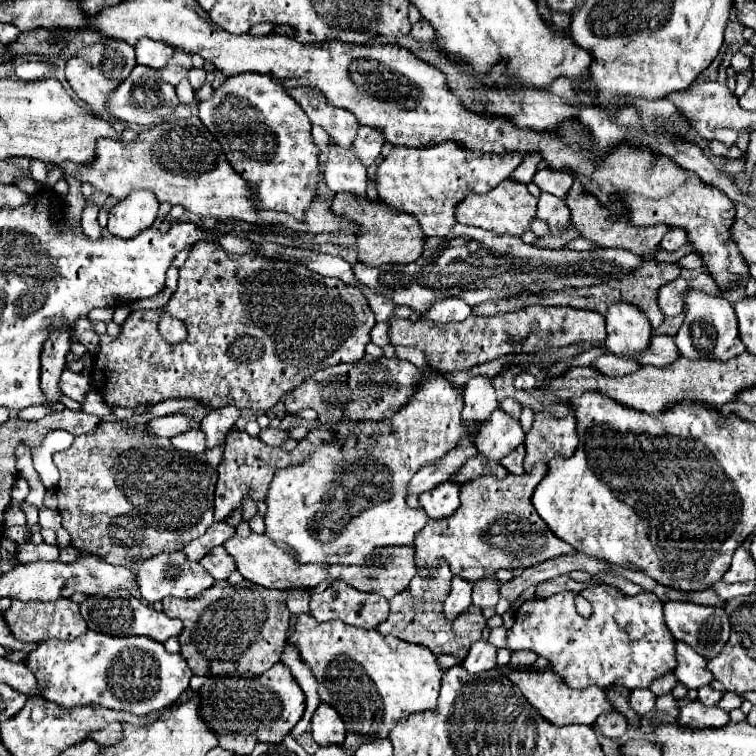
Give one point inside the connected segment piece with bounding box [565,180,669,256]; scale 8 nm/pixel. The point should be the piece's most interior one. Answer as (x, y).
(605, 227)

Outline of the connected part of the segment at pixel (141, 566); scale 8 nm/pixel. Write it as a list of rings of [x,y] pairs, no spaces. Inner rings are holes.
[[[163,552],[163,554],[147,558],[147,560],[135,560],[135,576],[139,580],[141,598],[151,604],[159,602],[167,596],[195,598],[199,592],[203,592],[215,584],[211,574],[199,562],[191,564],[181,552]]]

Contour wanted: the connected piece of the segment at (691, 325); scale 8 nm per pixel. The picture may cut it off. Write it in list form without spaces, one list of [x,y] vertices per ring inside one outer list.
[[[687,290],[683,298],[685,298],[685,320],[675,336],[675,344],[681,356],[687,356],[689,360],[711,358],[711,360],[725,362],[745,352],[743,342],[739,340],[739,332],[737,332],[735,310],[725,298],[707,296],[699,290],[697,292]]]

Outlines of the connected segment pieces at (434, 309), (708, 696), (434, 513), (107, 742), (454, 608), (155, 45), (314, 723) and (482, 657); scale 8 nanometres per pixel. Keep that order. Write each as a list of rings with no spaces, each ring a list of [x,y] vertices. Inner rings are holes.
[[[445,298],[431,306],[429,320],[433,320],[433,322],[465,320],[469,314],[471,314],[471,306],[465,304],[461,298]]]
[[[703,686],[703,688],[699,688],[699,692],[697,692],[697,700],[699,700],[701,704],[705,704],[705,706],[717,706],[721,698],[723,698],[723,694],[717,692],[717,690],[713,690],[711,686]]]
[[[443,482],[437,488],[423,492],[419,496],[419,502],[431,520],[449,518],[461,504],[459,502],[459,486],[453,482]]]
[[[119,722],[109,724],[103,732],[93,732],[91,740],[95,740],[101,746],[115,746],[117,742],[123,740],[123,726]]]
[[[457,576],[453,578],[453,588],[443,604],[443,616],[447,616],[447,620],[457,618],[459,614],[463,614],[469,604],[471,604],[471,584],[467,584],[465,580],[459,580]]]
[[[143,38],[143,40],[137,40],[135,42],[135,58],[137,58],[137,64],[143,64],[143,66],[149,66],[149,68],[165,68],[169,58],[173,56],[173,48],[163,44],[163,42],[155,42],[151,38]]]
[[[319,704],[319,708],[315,710],[315,714],[311,718],[311,732],[313,732],[313,740],[319,746],[343,744],[343,740],[345,740],[343,720],[327,704]]]
[[[479,640],[471,646],[471,652],[463,660],[463,668],[471,674],[493,670],[497,666],[497,650],[487,640]]]

